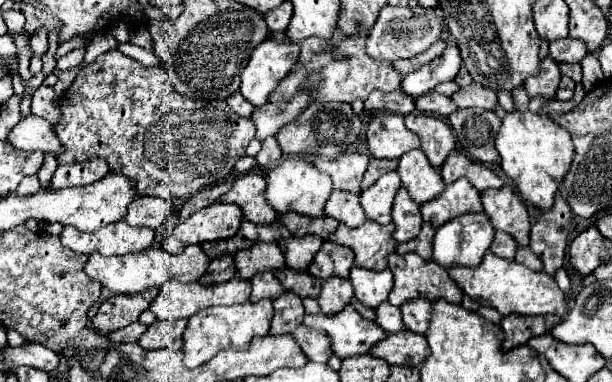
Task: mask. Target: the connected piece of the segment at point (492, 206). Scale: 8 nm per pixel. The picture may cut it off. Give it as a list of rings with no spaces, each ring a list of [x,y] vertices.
[[[503,185],[499,189],[485,189],[481,193],[483,211],[489,215],[493,227],[497,231],[509,233],[517,245],[529,243],[529,213],[521,197],[509,187]]]

